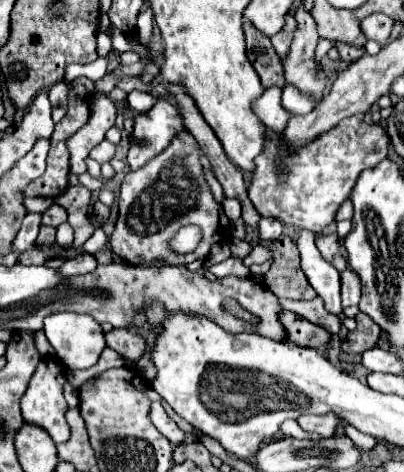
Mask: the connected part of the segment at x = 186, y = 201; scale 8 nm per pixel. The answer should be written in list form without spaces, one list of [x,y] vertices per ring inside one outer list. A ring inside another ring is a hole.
[[[186,129],[180,131],[180,135],[176,135],[176,139],[172,139],[172,143],[160,155],[150,159],[140,171],[128,171],[126,173],[122,187],[120,187],[118,205],[120,205],[120,215],[118,215],[116,229],[110,235],[110,245],[112,245],[112,251],[122,261],[132,263],[132,265],[152,265],[152,263],[158,263],[158,261],[168,263],[168,265],[186,265],[186,263],[196,261],[196,259],[206,259],[208,253],[210,253],[210,247],[224,239],[224,235],[222,235],[224,209],[222,209],[220,203],[216,203],[216,199],[214,199],[206,179],[204,179],[198,143]],[[184,225],[198,225],[202,229],[202,239],[192,253],[176,255],[170,247],[170,239]]]

